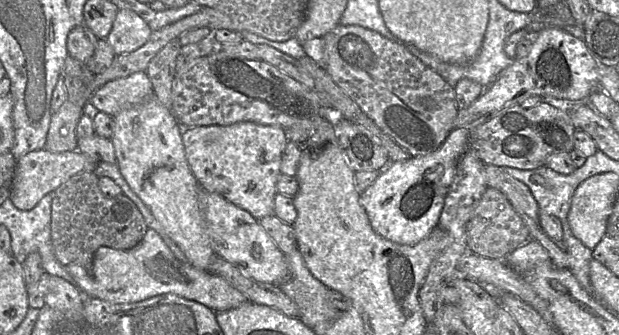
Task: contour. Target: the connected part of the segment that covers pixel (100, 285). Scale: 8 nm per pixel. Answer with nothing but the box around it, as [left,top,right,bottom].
[66,229,247,311]

